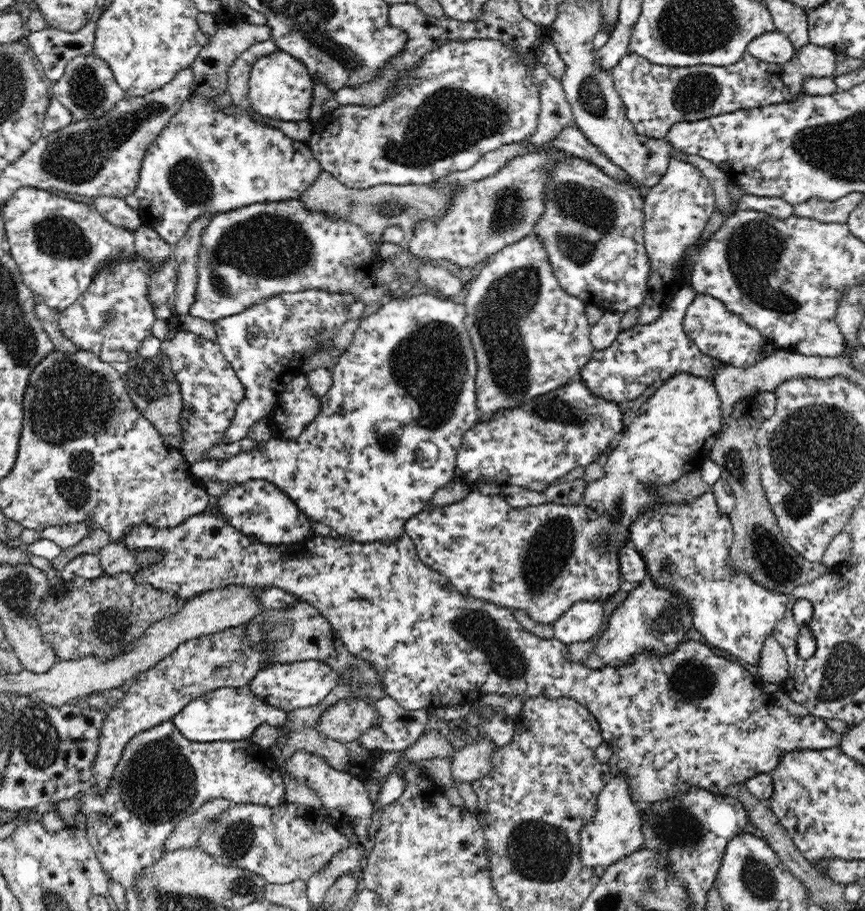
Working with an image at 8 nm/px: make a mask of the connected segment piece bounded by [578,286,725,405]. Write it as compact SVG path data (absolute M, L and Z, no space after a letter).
M690 286L680 288L679 292L674 294L672 303L656 322L650 325L636 323L628 331L622 331L608 348L594 350L593 358L582 368L578 378L582 379L582 383L594 395L620 405L643 396L648 386L659 385L678 374L685 373L714 380L717 369L722 369L725 363L702 353L695 342L688 338L683 328L687 309L696 298L696 294Z

